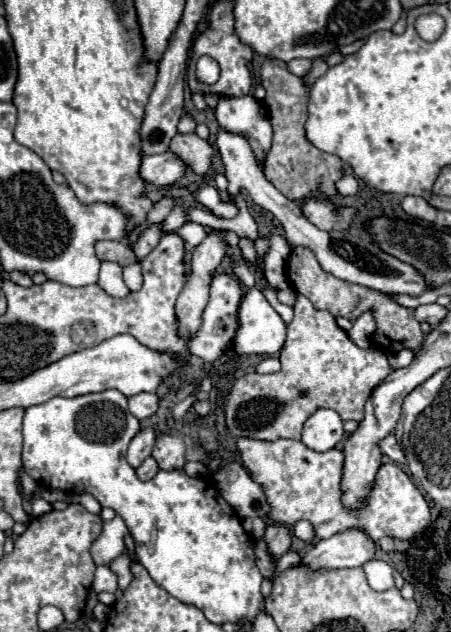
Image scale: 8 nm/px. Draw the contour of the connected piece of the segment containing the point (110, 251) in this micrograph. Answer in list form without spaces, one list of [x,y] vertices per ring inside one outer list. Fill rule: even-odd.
[[[104,240],[96,244],[96,252],[100,260],[120,260],[120,264],[132,264],[136,262],[134,252],[128,248],[128,244],[120,242],[112,242],[112,240]]]

